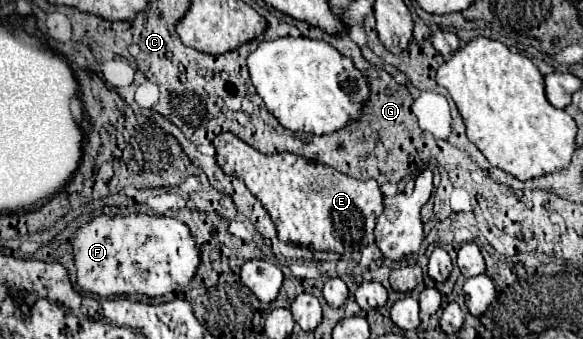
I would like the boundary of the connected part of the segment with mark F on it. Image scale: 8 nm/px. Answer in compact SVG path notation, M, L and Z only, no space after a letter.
M132 213L126 217L110 217L110 215L98 215L92 221L78 227L78 231L72 237L72 255L74 255L74 267L76 267L76 283L82 291L110 297L110 295L146 295L150 299L162 297L166 293L174 293L178 287L188 287L194 279L202 259L200 249L190 233L188 225L180 223L174 217L158 217L158 215L146 215L146 213Z

